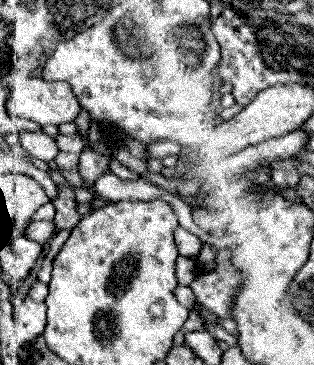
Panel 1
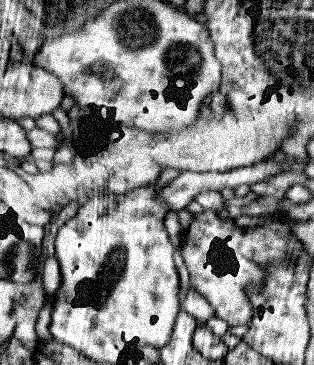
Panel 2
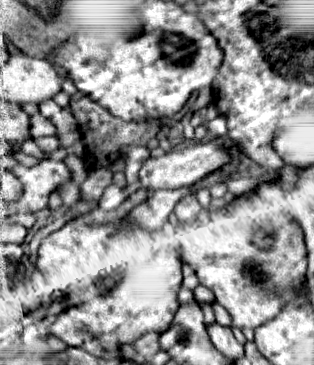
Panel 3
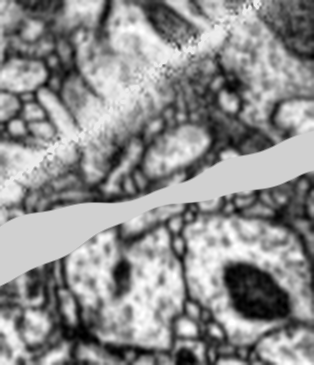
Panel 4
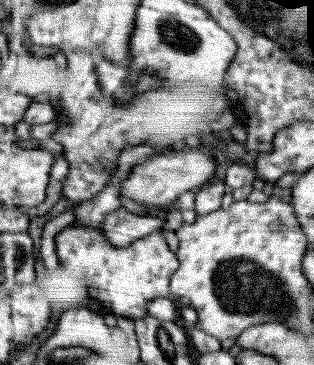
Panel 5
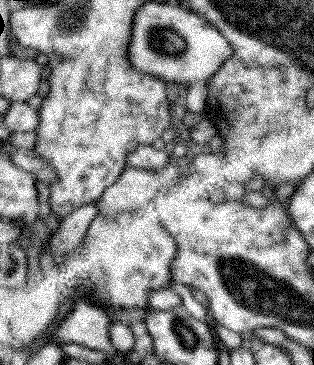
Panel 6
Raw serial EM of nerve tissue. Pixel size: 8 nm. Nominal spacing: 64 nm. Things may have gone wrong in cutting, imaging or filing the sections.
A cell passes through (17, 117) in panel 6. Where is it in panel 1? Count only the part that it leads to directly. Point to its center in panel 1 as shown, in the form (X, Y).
(67, 144)

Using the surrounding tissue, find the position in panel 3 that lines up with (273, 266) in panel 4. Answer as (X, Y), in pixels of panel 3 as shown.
(274, 253)

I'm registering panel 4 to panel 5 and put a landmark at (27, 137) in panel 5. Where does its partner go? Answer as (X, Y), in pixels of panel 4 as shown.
(15, 129)

